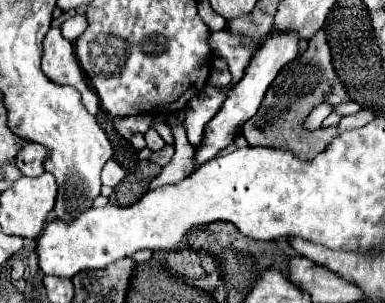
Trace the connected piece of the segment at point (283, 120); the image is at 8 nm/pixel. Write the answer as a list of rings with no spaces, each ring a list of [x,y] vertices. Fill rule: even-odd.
[[[319,30],[311,42],[309,48],[295,58],[295,62],[287,64],[277,78],[271,82],[255,118],[247,120],[243,126],[243,134],[245,140],[249,142],[249,146],[267,146],[267,148],[285,148],[291,150],[293,154],[297,154],[297,158],[309,160],[309,152],[317,154],[319,150],[325,148],[327,140],[337,136],[343,130],[351,130],[351,128],[359,128],[363,124],[343,124],[343,126],[331,126],[325,130],[317,130],[317,132],[307,132],[301,130],[301,122],[305,120],[305,116],[323,100],[323,94],[331,90],[331,82],[333,82],[333,64],[331,64],[331,52],[325,40],[323,30]]]

